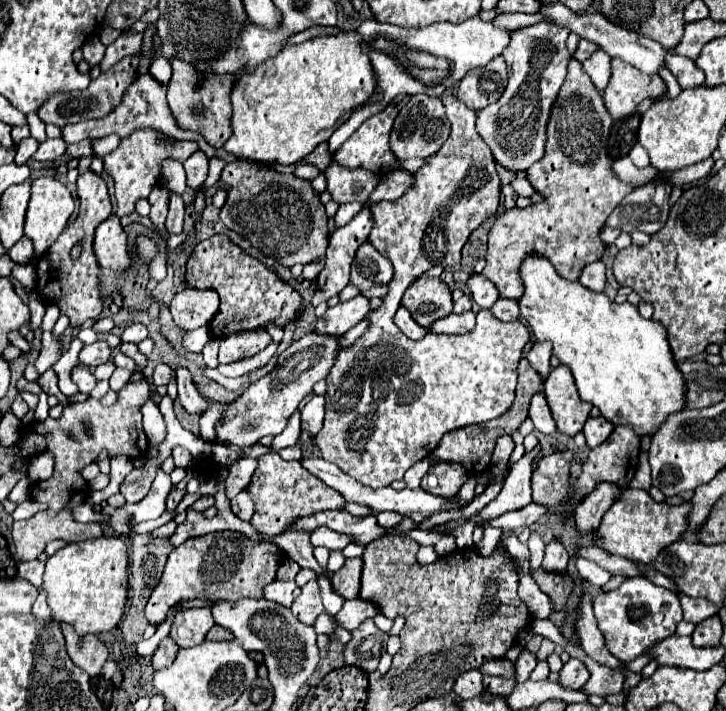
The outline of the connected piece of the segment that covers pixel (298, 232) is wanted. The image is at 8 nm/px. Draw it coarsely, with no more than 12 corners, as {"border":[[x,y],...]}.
{"border":[[236,160],[226,228],[284,266],[328,248],[308,180]]}

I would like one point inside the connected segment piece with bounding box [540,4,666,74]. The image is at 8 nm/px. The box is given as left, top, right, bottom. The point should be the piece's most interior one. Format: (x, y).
(646, 54)

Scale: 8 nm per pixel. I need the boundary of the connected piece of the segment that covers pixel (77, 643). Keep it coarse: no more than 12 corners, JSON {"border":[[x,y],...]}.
{"border":[[60,624],[72,662],[98,676],[108,658],[94,634],[78,636]]}

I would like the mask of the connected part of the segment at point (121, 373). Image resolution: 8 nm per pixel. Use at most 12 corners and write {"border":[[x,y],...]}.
{"border":[[124,368],[110,376],[110,388],[118,392],[132,376]]}

